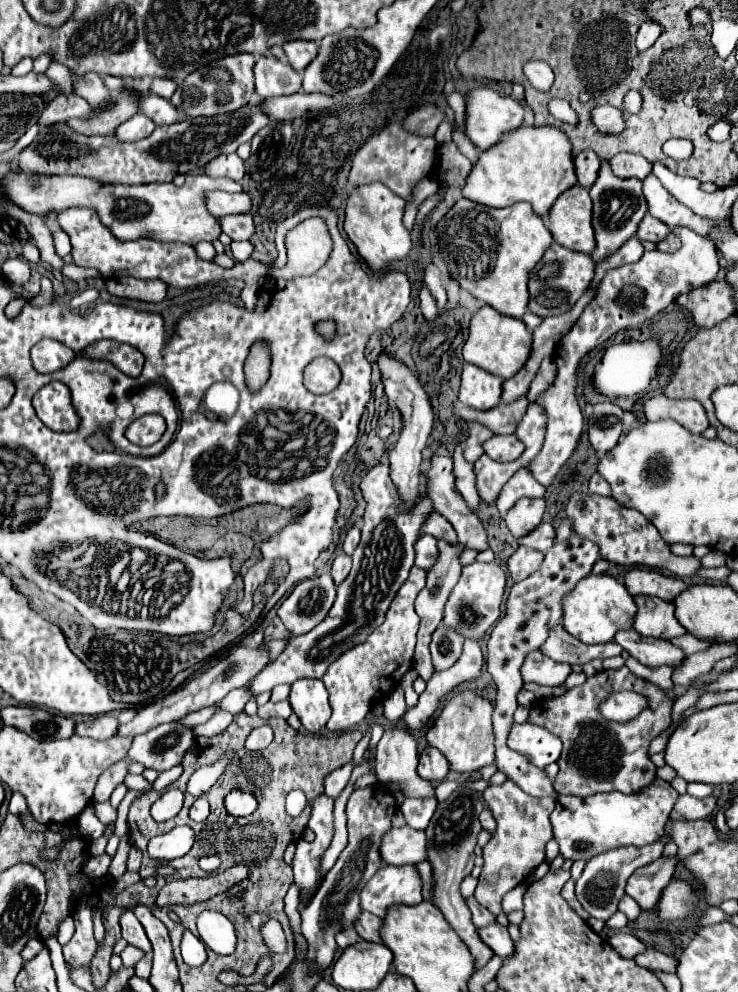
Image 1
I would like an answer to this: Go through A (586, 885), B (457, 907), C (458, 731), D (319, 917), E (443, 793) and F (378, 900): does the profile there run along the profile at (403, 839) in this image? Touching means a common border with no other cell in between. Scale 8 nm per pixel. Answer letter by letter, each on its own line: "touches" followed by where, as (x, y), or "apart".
A: apart
B: touches (424, 844)
C: apart
D: touches (379, 846)
E: apart
F: touches (399, 865)

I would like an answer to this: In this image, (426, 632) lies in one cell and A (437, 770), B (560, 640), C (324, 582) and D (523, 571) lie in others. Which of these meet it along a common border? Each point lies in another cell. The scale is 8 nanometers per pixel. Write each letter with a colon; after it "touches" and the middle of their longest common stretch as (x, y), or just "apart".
A: apart
B: apart
C: apart
D: apart

